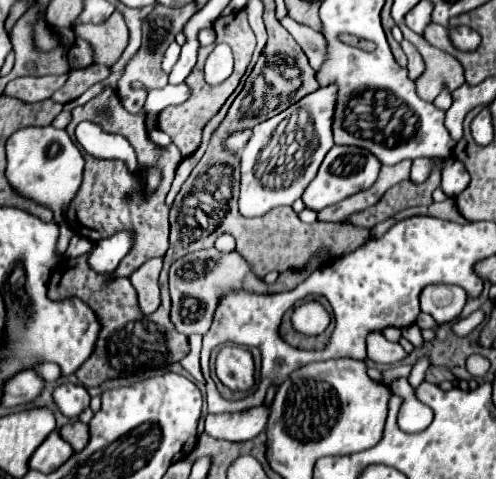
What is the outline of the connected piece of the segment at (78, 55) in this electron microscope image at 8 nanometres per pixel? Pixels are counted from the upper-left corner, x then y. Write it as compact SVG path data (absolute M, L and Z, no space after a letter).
M76 38L76 42L68 50L68 62L70 62L70 68L86 68L86 66L90 66L94 62L90 42L86 42L82 38Z

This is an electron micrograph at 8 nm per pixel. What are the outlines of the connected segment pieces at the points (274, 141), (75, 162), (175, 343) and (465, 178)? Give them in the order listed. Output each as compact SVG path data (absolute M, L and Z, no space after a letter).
M326 86L318 88L316 92L304 96L300 102L290 106L290 112L280 112L270 120L264 120L252 128L252 138L248 140L246 148L240 154L240 212L246 218L256 218L264 216L272 208L278 206L292 206L310 180L316 176L326 152L334 146L332 140L332 116L334 116L334 106L336 106L336 88Z
M54 126L22 128L10 136L6 144L6 154L8 154L8 168L6 168L8 182L22 196L48 206L54 212L54 220L62 222L70 200L78 192L78 186L82 182L82 168L84 168L84 158L78 146L70 140L68 132L58 130Z
M64 258L52 270L48 282L50 300L64 298L82 298L94 314L98 314L98 322L102 324L96 340L96 348L92 356L78 368L76 378L82 386L98 386L110 378L132 376L140 370L162 368L170 362L178 362L186 354L186 346L182 346L182 336L174 332L174 326L168 316L162 316L160 308L150 316L142 314L138 308L136 290L132 288L128 278L116 278L106 282L104 276L92 272L86 264L86 258Z
M448 158L442 168L442 186L440 186L446 192L446 196L456 198L468 186L468 182L470 182L470 174L466 172L464 164L460 160Z

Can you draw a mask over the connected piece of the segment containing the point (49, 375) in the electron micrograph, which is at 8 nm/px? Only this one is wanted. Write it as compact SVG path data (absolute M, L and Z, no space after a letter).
M40 362L32 370L36 370L44 380L58 380L60 378L60 368L52 362Z

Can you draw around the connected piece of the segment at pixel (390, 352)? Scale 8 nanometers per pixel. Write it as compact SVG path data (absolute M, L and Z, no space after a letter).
M374 332L366 338L368 346L368 358L378 362L378 364L394 364L398 360L404 360L406 352L400 344L388 342L380 332Z

